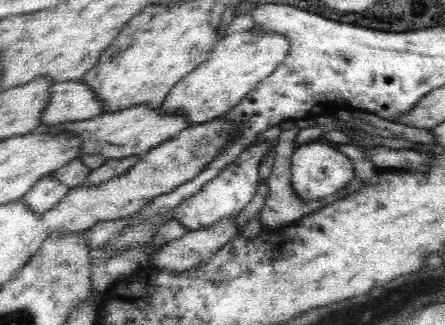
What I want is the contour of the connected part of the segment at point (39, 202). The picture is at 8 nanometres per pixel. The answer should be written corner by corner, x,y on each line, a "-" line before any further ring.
46,175
40,178
24,196
24,203
36,213
36,215
44,214
49,211
52,206
60,202
66,196
69,189
55,180
54,175

